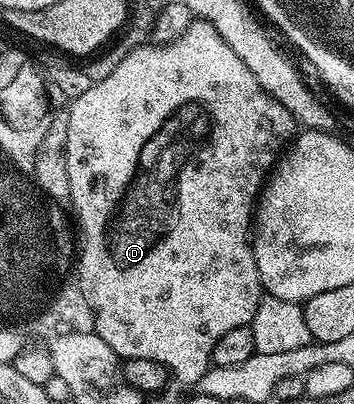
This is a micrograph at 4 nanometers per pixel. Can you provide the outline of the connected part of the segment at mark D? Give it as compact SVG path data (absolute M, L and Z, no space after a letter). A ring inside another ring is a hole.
M193 20L182 34L162 42L165 42L162 46L142 44L135 48L135 52L125 54L111 76L92 83L83 96L68 103L69 114L65 118L67 170L73 174L73 178L67 184L77 198L77 205L88 230L89 245L86 252L79 256L75 267L81 271L85 294L88 294L89 302L94 308L96 334L122 359L155 360L163 364L166 370L175 372L175 378L179 381L186 382L189 388L193 388L209 371L219 336L231 332L231 328L250 325L261 303L263 287L253 255L251 223L254 221L255 207L266 185L267 175L274 169L279 155L294 137L295 123L291 112L287 112L287 108L283 108L279 100L270 96L258 81L250 78L243 60L239 60L239 56L231 52L227 40L223 40L223 36L219 36L219 32L215 32L209 22Z

